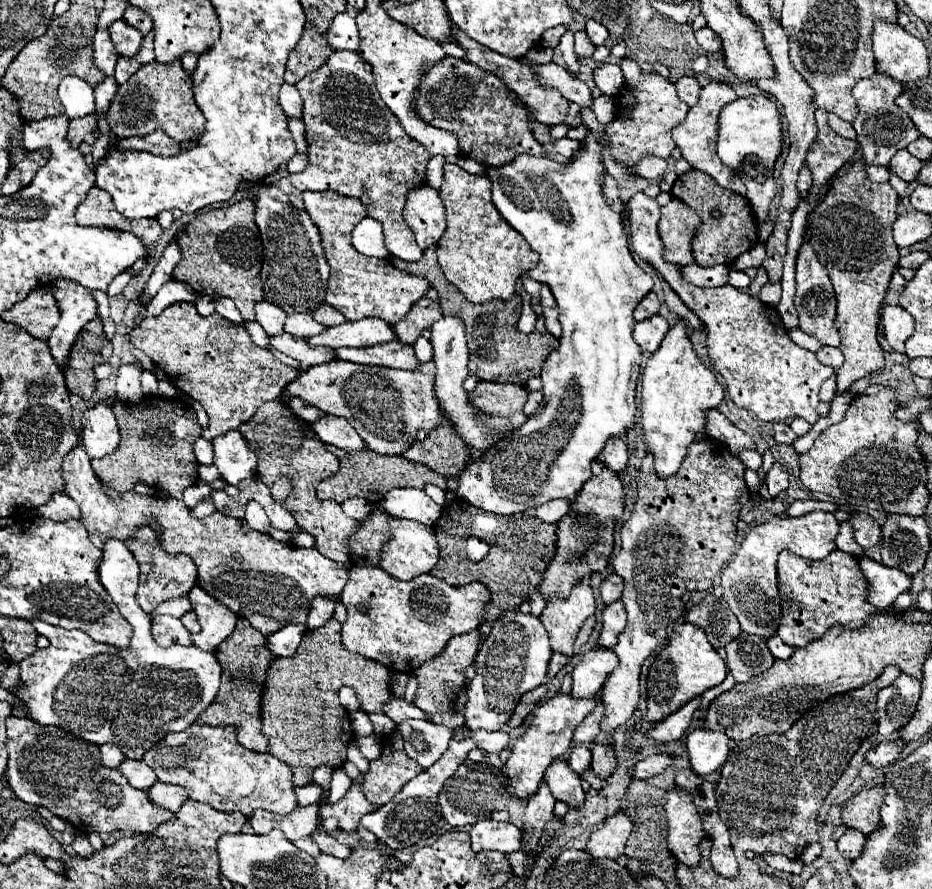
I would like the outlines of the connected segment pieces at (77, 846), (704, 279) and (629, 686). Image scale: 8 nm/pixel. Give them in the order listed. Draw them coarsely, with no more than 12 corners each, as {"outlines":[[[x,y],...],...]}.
{"outlines":[[[77,836],[71,846],[77,856],[87,858],[93,846],[87,836]],[[727,266],[683,268],[683,276],[695,286],[723,286]],[[695,440],[675,476],[643,458],[613,560],[627,628],[605,732],[643,660],[735,552],[745,466]]]}

